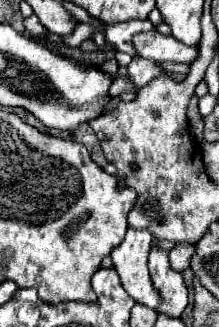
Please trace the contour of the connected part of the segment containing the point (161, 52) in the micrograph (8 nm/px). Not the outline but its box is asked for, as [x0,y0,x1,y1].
[132,30,196,64]

